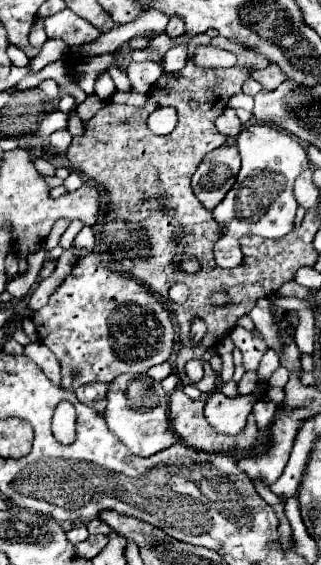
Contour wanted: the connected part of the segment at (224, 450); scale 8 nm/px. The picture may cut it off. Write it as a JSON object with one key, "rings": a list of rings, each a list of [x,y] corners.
{"rings":[[[176,388],[170,396],[170,426],[174,430],[174,434],[178,436],[178,440],[186,446],[194,446],[196,450],[202,452],[216,452],[216,454],[234,454],[234,452],[252,453],[257,446],[257,429],[252,429],[252,414],[247,418],[246,430],[240,432],[238,436],[222,436],[216,434],[214,429],[203,415],[204,406],[212,393],[202,393],[198,399],[188,398],[180,388]]]}

